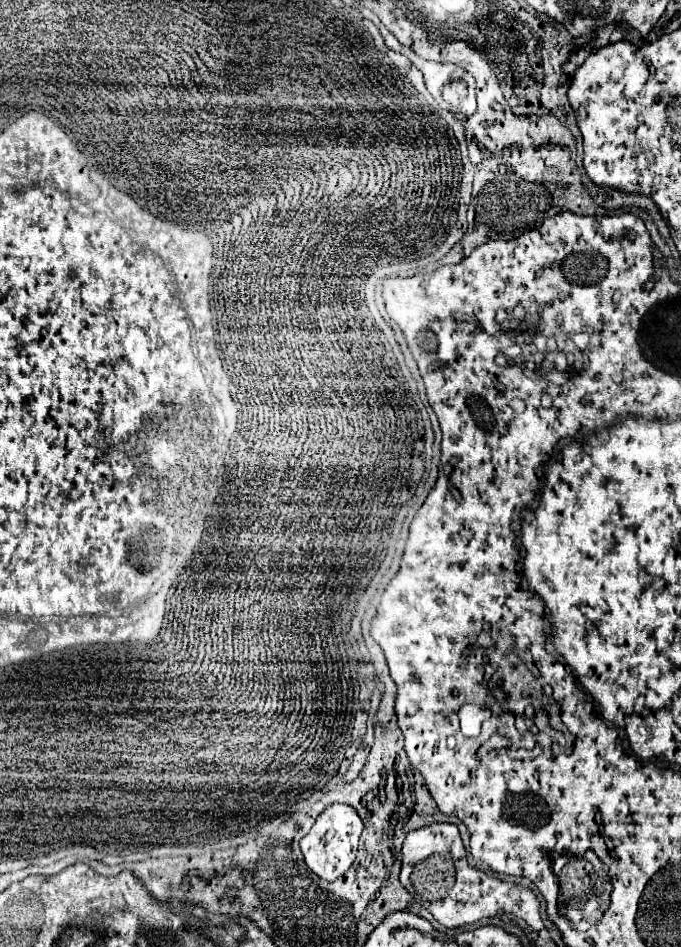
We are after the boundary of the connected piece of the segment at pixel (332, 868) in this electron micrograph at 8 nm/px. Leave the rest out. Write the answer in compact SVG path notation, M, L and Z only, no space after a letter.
M333 803L329 805L315 821L315 825L311 827L311 831L301 839L301 851L305 857L307 867L319 875L325 881L335 881L339 879L355 861L357 855L357 843L363 831L363 821L357 813L355 807L347 805L347 803Z

